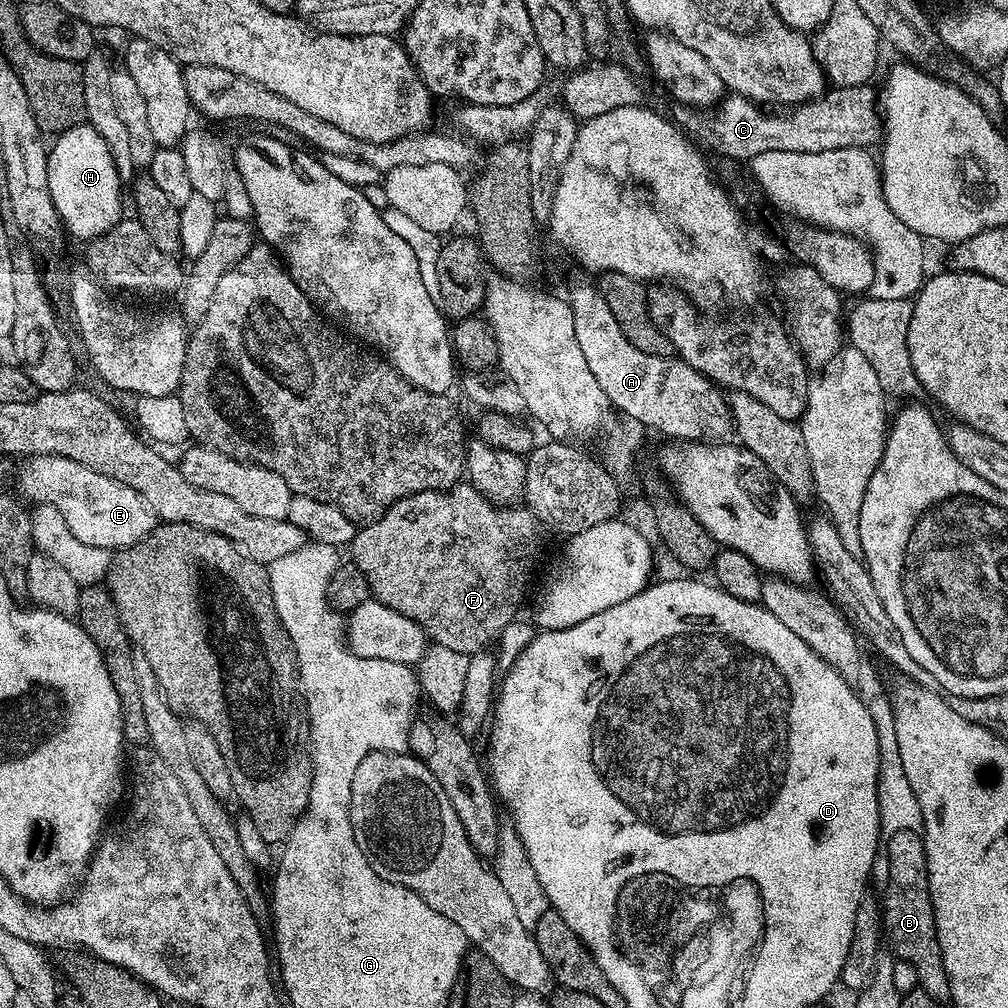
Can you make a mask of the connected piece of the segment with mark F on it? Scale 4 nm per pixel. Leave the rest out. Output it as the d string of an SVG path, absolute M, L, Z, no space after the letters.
M468 482L457 483L453 488L456 488L453 492L431 492L431 490L412 492L398 502L391 504L382 514L382 518L378 518L372 524L363 525L357 531L356 537L352 539L350 545L350 551L352 551L350 560L351 563L358 566L358 570L362 570L362 574L366 574L368 591L374 599L390 606L390 610L398 610L398 614L418 622L418 626L424 628L424 634L431 643L450 646L450 650L458 650L471 657L487 649L491 645L491 640L493 643L499 637L503 628L510 621L517 619L519 612L516 611L519 610L520 603L524 600L524 591L527 590L528 583L532 580L532 571L535 570L536 563L540 560L540 551L544 548L544 536L540 533L542 531L541 522L531 508L527 506L494 505Z

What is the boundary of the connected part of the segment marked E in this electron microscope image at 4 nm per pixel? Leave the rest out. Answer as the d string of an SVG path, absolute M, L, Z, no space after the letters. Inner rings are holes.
M40 455L29 457L23 464L24 468L20 472L20 488L23 494L31 501L31 503L46 504L54 506L56 510L60 513L62 518L66 520L66 526L70 527L70 530L74 533L74 538L80 539L86 546L98 546L99 548L106 550L119 550L124 547L136 544L140 540L144 540L145 537L151 535L153 529L157 525L157 517L148 504L145 503L144 499L138 494L137 491L131 490L130 487L124 486L122 483L118 483L116 479L108 478L104 474L98 474L97 471L90 470L89 467L84 466L80 462L74 462L73 459L68 459L65 456L50 456L50 455Z

